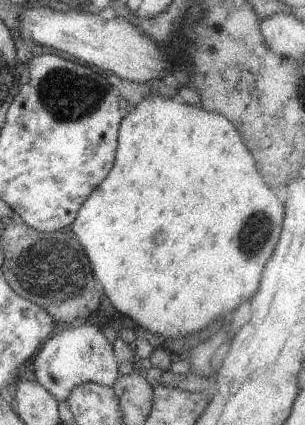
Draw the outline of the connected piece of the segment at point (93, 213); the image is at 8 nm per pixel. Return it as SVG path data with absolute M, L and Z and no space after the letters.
M153 92L145 95L135 105L131 113L122 116L111 169L107 173L107 177L87 195L68 230L71 229L70 234L84 249L92 271L102 287L102 293L120 314L134 321L140 331L161 333L165 337L181 337L181 335L193 333L197 329L203 329L221 311L227 311L227 313L233 311L235 305L239 305L247 295L251 295L257 289L261 269L263 269L267 257L271 257L279 239L283 216L284 204L263 183L261 175L255 171L255 161L253 161L251 153L243 145L235 127L225 117L211 113L211 111L203 111L201 107L181 103L181 100L176 97L167 99L167 97Z

